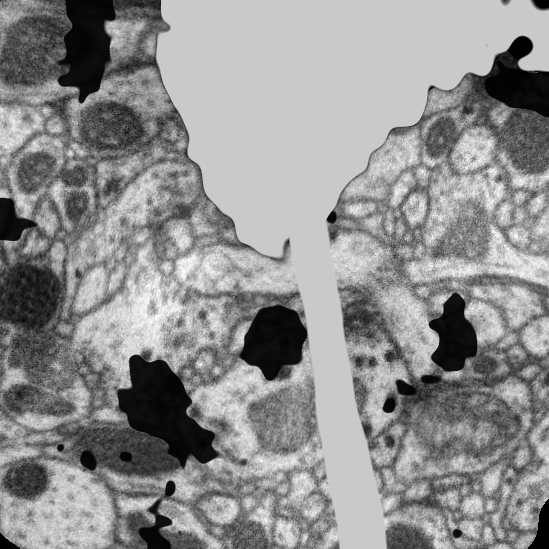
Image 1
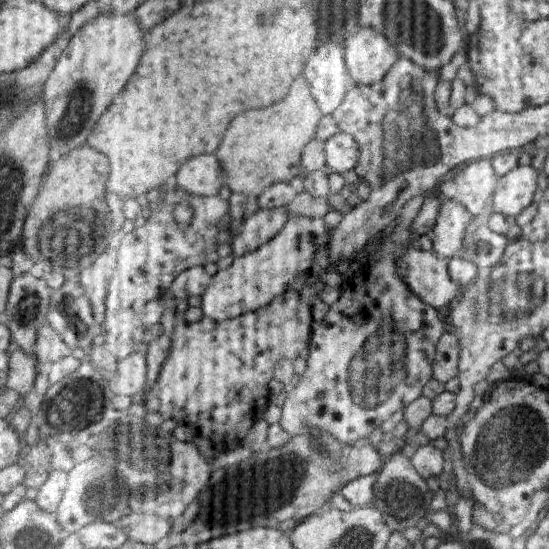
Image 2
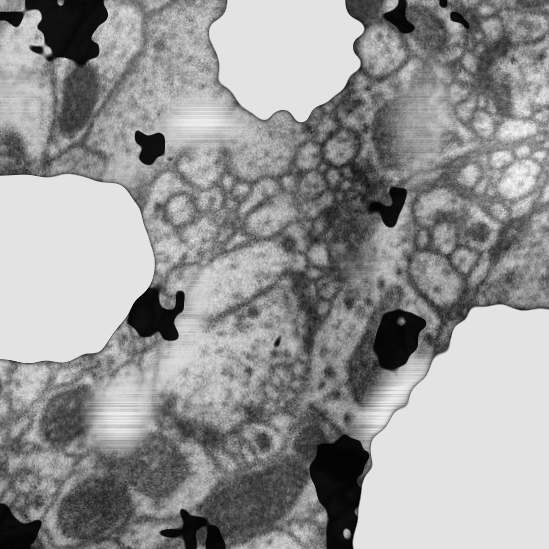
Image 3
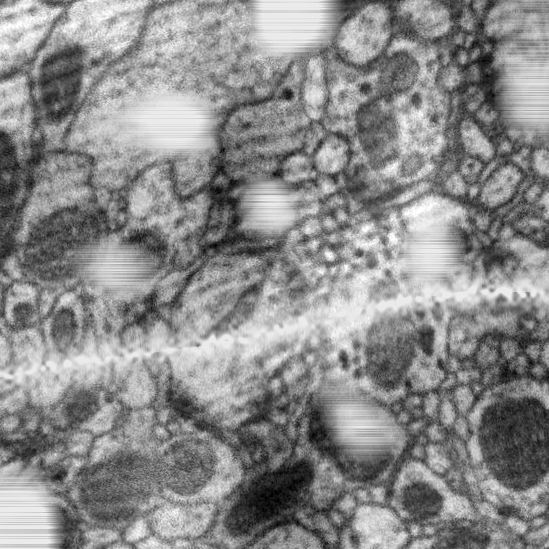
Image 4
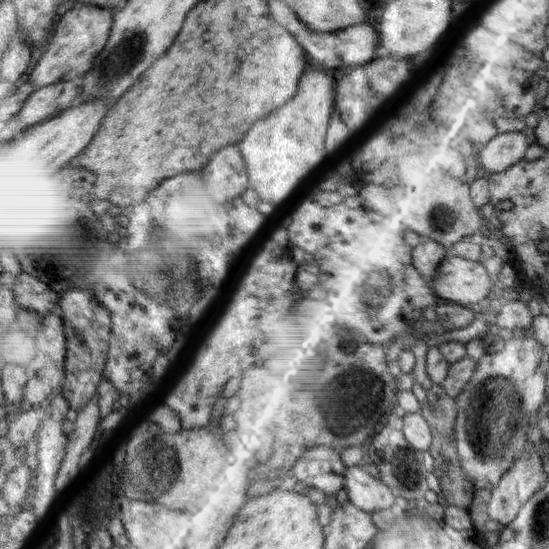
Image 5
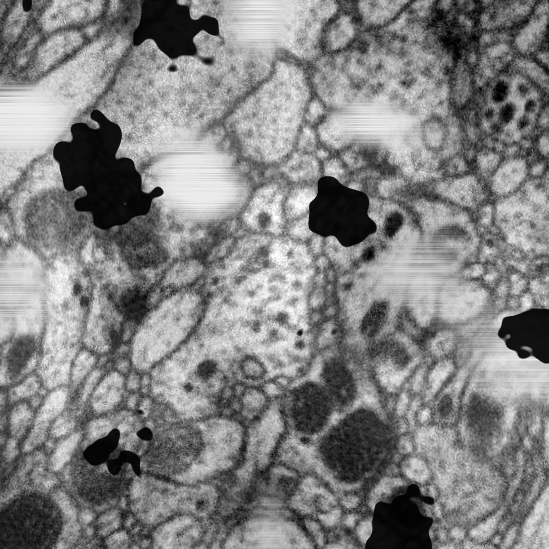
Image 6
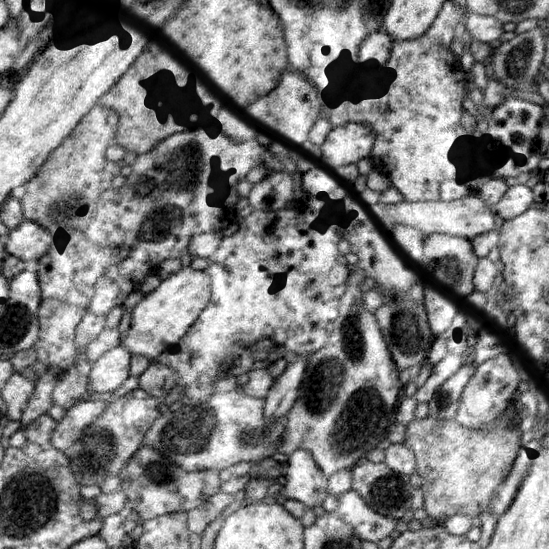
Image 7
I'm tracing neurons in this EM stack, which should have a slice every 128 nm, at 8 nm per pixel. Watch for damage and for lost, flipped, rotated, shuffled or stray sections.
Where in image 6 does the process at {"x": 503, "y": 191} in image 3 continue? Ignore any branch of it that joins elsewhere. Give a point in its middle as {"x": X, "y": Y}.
{"x": 510, "y": 175}

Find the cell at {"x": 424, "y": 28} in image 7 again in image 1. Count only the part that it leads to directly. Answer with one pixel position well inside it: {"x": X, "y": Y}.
{"x": 474, "y": 150}

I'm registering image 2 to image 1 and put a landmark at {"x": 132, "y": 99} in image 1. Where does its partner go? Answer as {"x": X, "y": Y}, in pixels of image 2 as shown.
{"x": 68, "y": 202}

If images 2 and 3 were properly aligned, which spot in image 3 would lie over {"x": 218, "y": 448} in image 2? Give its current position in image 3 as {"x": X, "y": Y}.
{"x": 219, "y": 452}

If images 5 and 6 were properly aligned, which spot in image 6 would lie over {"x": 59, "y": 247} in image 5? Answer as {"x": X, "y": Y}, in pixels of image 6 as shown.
{"x": 56, "y": 211}

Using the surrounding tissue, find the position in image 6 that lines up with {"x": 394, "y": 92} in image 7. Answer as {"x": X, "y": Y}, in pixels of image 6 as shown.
{"x": 377, "y": 66}

